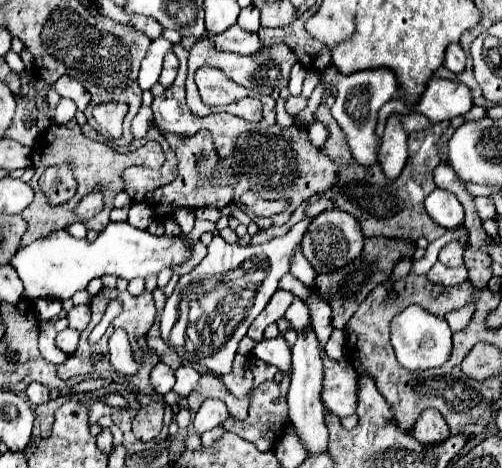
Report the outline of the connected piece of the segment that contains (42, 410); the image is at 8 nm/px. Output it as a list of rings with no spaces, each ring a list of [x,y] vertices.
[[[59,396],[54,400],[50,400],[48,403],[44,403],[36,407],[36,415],[44,418],[40,421],[40,427],[42,427],[42,437],[48,437],[48,435],[50,435],[54,421],[54,413],[66,402],[67,398],[68,397],[66,396]]]

